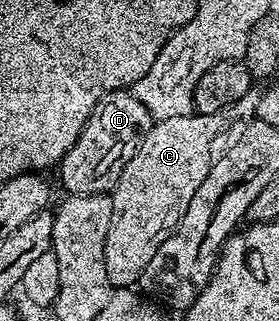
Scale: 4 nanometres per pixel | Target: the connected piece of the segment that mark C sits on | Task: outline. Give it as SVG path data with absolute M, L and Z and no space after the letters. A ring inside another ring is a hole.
M252 89L245 93L245 97L241 97L241 101L215 115L192 113L160 119L152 126L151 132L139 140L130 152L125 169L115 183L114 191L110 192L113 217L109 221L109 233L105 237L105 273L112 288L134 288L138 284L141 273L145 265L149 265L153 253L161 249L161 245L179 226L180 217L185 213L185 209L189 209L189 201L193 201L193 193L197 193L197 189L201 189L201 181L209 177L209 169L213 169L217 160L226 153L229 140L236 130L235 123L242 124L255 115L259 96L260 92ZM207 127L215 130L215 136L207 135Z

